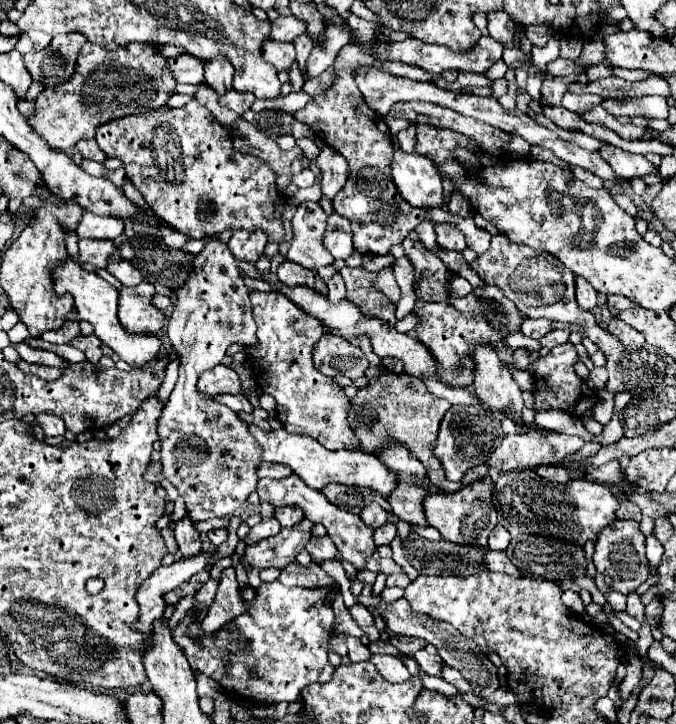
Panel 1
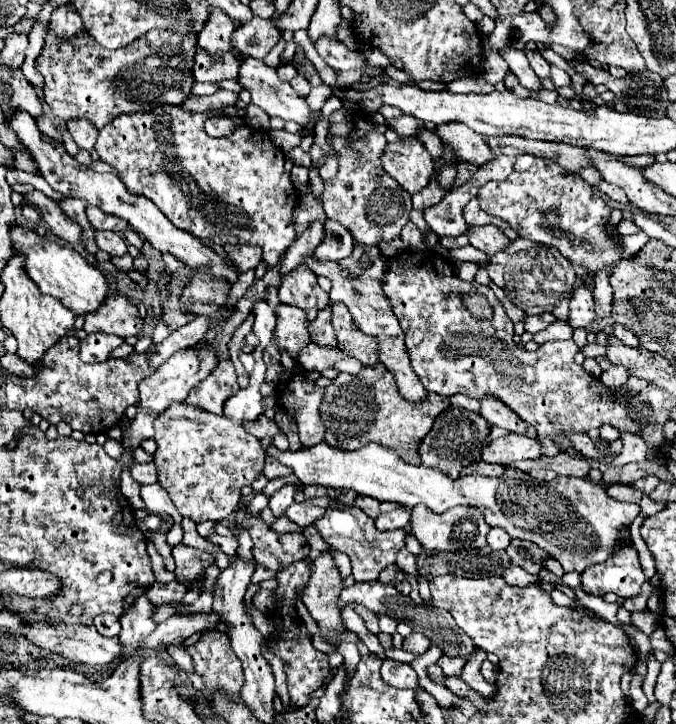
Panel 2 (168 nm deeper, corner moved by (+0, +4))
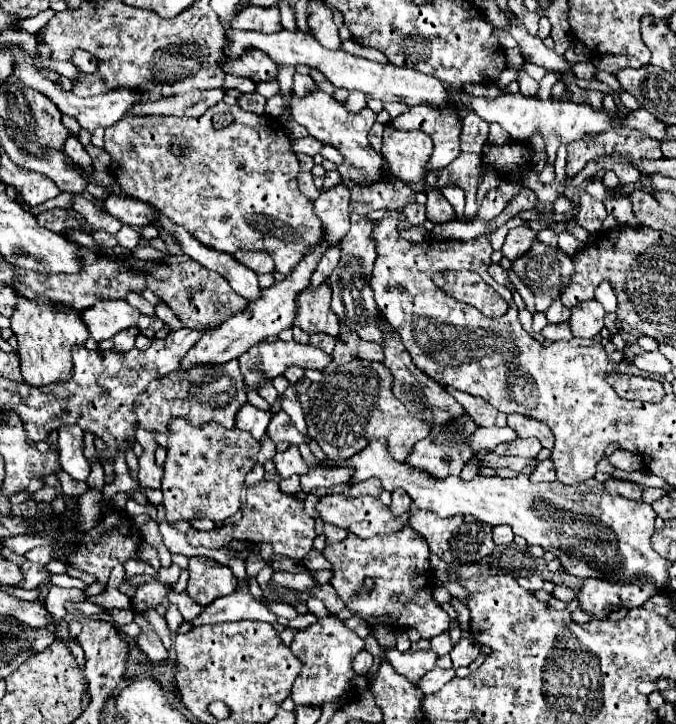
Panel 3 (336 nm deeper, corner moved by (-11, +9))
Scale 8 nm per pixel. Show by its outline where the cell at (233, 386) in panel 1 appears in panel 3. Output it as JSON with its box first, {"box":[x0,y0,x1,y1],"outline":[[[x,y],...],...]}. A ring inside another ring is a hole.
{"box":[135,361,245,431],"outline":[[[229,361],[227,365],[191,369],[191,373],[173,371],[167,377],[153,381],[149,389],[135,399],[135,413],[139,417],[137,423],[147,431],[167,431],[171,417],[187,417],[193,425],[219,421],[225,427],[235,427],[235,413],[245,401],[245,379],[239,369],[239,361]]]}

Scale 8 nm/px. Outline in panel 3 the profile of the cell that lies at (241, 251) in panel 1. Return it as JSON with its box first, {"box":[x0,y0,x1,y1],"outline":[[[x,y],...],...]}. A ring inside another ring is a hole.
{"box":[233,251,273,275],"outline":[[[235,251],[233,257],[245,267],[253,269],[257,275],[273,273],[273,259],[271,255],[267,255],[267,251]]]}

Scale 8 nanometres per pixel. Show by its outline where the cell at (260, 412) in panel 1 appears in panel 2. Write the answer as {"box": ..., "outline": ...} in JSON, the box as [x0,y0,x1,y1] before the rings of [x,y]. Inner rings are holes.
{"box":[244,414,282,440],"outline":[[[264,414],[258,418],[258,420],[254,420],[254,422],[246,422],[246,426],[244,426],[250,434],[254,434],[258,440],[262,440],[262,438],[274,438],[276,434],[282,434],[282,430],[278,428],[278,424],[274,422],[274,420],[270,420],[270,418],[266,418]]]}

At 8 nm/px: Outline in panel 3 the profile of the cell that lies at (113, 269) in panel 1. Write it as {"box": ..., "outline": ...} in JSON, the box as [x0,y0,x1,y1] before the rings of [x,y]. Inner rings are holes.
{"box":[73,197,121,235],"outline":[[[77,197],[73,203],[73,209],[91,225],[91,229],[99,229],[99,231],[105,231],[111,235],[115,235],[121,229],[121,223],[115,221],[115,217],[111,217],[107,211],[93,205],[85,197]]]}

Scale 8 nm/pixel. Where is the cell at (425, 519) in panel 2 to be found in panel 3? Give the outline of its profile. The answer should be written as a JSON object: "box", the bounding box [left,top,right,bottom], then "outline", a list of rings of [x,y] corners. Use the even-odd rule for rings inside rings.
{"box":[409,509,495,563],"outline":[[[413,509],[411,517],[409,517],[411,527],[421,533],[427,543],[431,553],[439,555],[445,563],[469,563],[469,561],[479,561],[485,555],[491,555],[495,543],[493,543],[493,525],[485,525],[481,521],[475,521],[475,517],[467,517],[467,515],[453,515],[449,519],[441,519],[439,515],[427,511],[427,509]]]}

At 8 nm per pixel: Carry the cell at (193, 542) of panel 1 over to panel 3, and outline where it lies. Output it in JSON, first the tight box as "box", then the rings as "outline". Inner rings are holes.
{"box":[187,557,237,605],"outline":[[[209,557],[189,559],[189,585],[187,593],[201,605],[209,605],[217,597],[225,597],[235,591],[237,579],[227,565],[221,565]]]}

